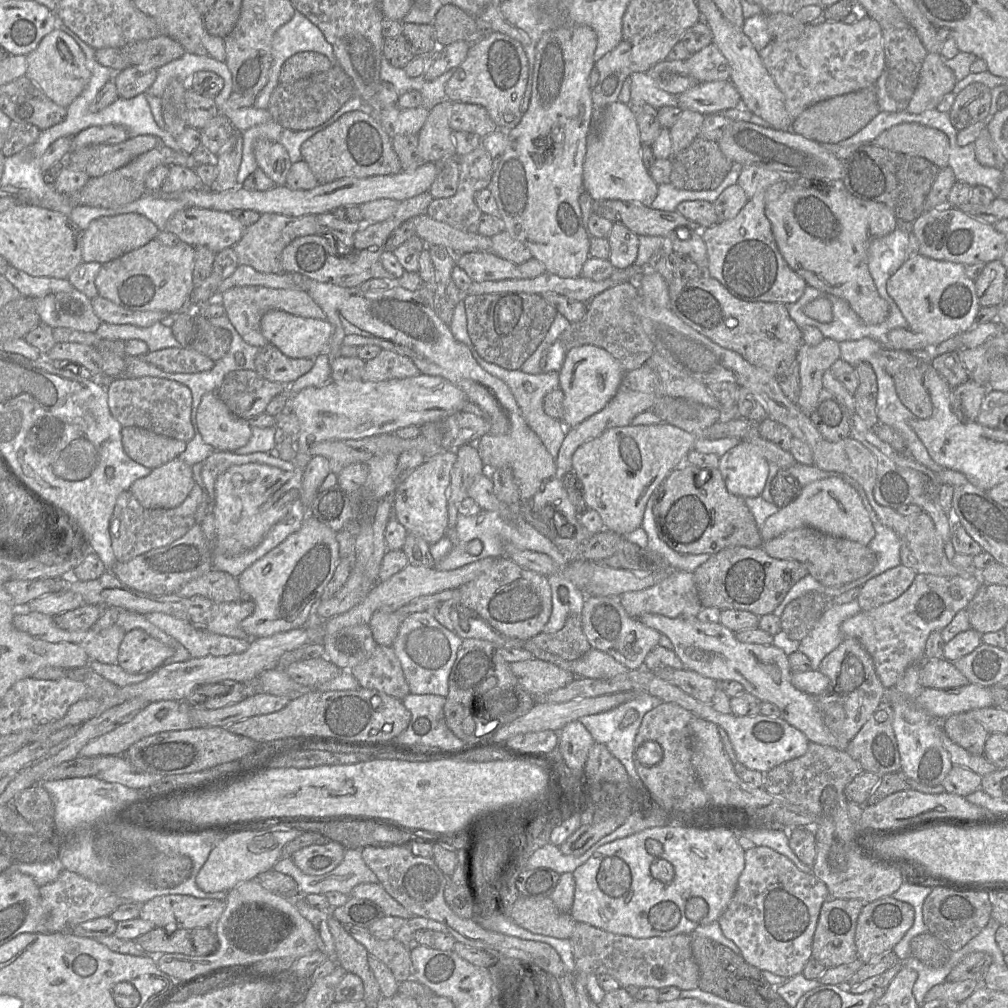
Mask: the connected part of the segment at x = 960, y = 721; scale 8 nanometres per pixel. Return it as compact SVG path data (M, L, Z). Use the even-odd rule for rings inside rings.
M968 712L953 714L941 720L942 731L952 742L974 755L983 755L988 731Z

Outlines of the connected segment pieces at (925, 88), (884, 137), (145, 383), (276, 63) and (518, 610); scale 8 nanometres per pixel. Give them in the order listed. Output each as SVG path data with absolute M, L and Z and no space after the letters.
M927 53L919 76L918 86L906 106L906 111L919 114L936 109L941 98L953 92L957 83L954 72L945 64L939 53Z
M919 123L897 124L883 131L872 143L894 152L925 158L939 169L948 166L947 135Z
M150 376L116 377L107 384L106 391L110 412L122 427L135 426L184 442L194 437L191 423L192 394L184 384Z
M298 11L274 33L271 51L272 64L268 82L256 96L253 105L259 109L267 109L270 96L279 84L280 70L292 55L306 51L318 52L325 55L332 66L338 65L332 45L325 39L321 30Z
M506 556L496 558L490 569L458 589L462 605L511 638L525 641L542 633L552 613L552 589L548 577L526 569Z

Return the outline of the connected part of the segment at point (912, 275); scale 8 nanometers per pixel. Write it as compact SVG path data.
M921 254L908 258L888 279L886 289L907 321L908 328L923 337L929 348L971 329L981 307L974 280L966 276L965 265Z

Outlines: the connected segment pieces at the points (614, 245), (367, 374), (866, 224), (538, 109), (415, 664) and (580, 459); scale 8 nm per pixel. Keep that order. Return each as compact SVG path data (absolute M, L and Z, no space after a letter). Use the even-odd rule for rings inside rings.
M614 223L608 235L609 261L616 269L626 269L635 264L639 251L639 236L623 224Z
M382 349L375 358L365 361L362 380L378 382L413 377L420 373L409 357Z
M822 183L816 187L813 184L789 184L778 199L766 204L765 214L771 223L777 247L791 269L802 277L807 285L845 300L864 323L879 324L887 319L890 308L879 295L869 272L868 248L874 239L893 232L897 228L898 218L882 203L859 199L844 188Z
M583 25L559 28L546 32L538 41L535 50L535 64L532 80L532 91L530 104L527 111L523 114L516 127L507 132L509 146L502 156L498 166L495 168L491 182L488 186L496 200L504 229L516 240L524 244L532 253L533 258L540 261L546 268L546 272L555 274L562 278L575 278L582 275L584 263L590 257L590 238L588 231L582 221L582 212L579 198L584 190L583 184L583 164L587 151L587 142L592 132L592 97L588 78L594 68L594 52L597 46L597 35L595 31Z
M429 611L407 615L399 627L392 647L401 663L410 693L432 694L446 698L449 675L462 642L462 638L442 625Z
M670 423L610 428L601 436L583 443L573 454L572 470L583 485L583 495L590 508L602 517L606 529L626 536L641 527L647 502L659 485L685 462L697 436Z

